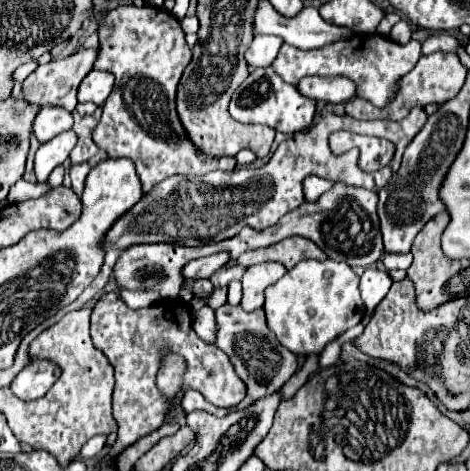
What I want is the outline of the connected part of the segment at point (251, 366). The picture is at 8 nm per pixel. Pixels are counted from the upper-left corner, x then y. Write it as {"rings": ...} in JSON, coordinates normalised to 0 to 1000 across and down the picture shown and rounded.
{"rings":[[[474,648],[462,660],[462,737],[474,741],[487,762],[496,766],[504,796],[526,813],[526,839],[521,847],[504,860],[504,868],[521,868],[547,847],[589,830],[594,822],[606,817],[606,809],[628,792],[632,783],[632,758],[615,749],[585,715],[572,707],[564,690],[564,665],[560,656],[543,660],[517,660],[517,652],[491,652]]]}

